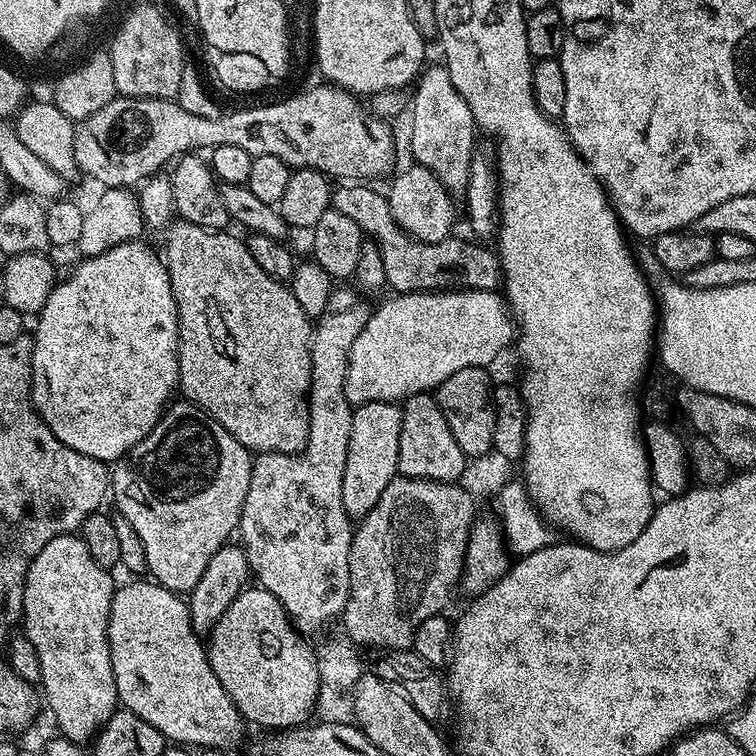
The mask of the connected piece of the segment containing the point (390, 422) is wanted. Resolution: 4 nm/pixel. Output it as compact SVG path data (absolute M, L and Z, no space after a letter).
M379 400L359 405L353 411L350 446L346 450L346 474L342 474L342 506L349 518L363 518L374 510L374 502L398 475L398 434L402 426L401 405Z

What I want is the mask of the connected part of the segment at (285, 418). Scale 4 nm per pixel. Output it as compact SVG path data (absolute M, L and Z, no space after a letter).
M176 218L168 225L168 256L166 252L166 263L172 293L176 299L176 317L180 327L180 382L179 391L184 391L183 399L189 404L197 404L206 414L210 414L242 446L253 454L261 452L277 452L278 454L290 454L302 452L310 438L310 414L308 413L308 393L312 387L312 334L313 325L310 318L298 306L298 298L294 298L291 287L285 281L275 280L258 262L254 262L254 254L250 254L247 243L243 239L231 236L228 230L209 230L202 226L194 226L194 222Z

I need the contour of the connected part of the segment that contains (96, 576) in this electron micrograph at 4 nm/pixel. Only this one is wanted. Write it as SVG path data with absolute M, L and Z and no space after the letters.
M76 534L59 536L50 542L46 542L46 546L42 546L42 550L38 550L34 562L30 562L30 570L26 574L22 632L23 635L30 638L30 642L34 642L34 650L38 650L38 662L42 665L42 678L40 679L39 687L42 689L43 699L45 696L48 699L49 706L52 707L52 716L56 719L57 726L60 727L57 728L59 735L65 736L67 740L75 744L87 745L95 737L96 733L100 731L102 725L118 710L116 679L114 678L114 670L110 662L110 646L108 645L108 615L112 605L112 596L116 593L118 587L117 581L112 581L112 575L113 573L109 569L98 566L98 562L94 562L94 558L90 558L90 550L86 546L86 542Z

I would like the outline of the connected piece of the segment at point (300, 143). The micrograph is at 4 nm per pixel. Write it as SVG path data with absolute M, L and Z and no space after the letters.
M320 82L317 88L288 96L277 104L225 111L212 119L190 114L175 99L117 95L77 127L74 158L77 169L104 188L139 186L149 176L157 175L164 163L219 144L238 146L251 156L274 154L293 170L313 168L329 178L341 176L344 182L376 182L372 180L386 175L396 160L396 140L388 125L391 123L371 115L356 100L346 89Z

